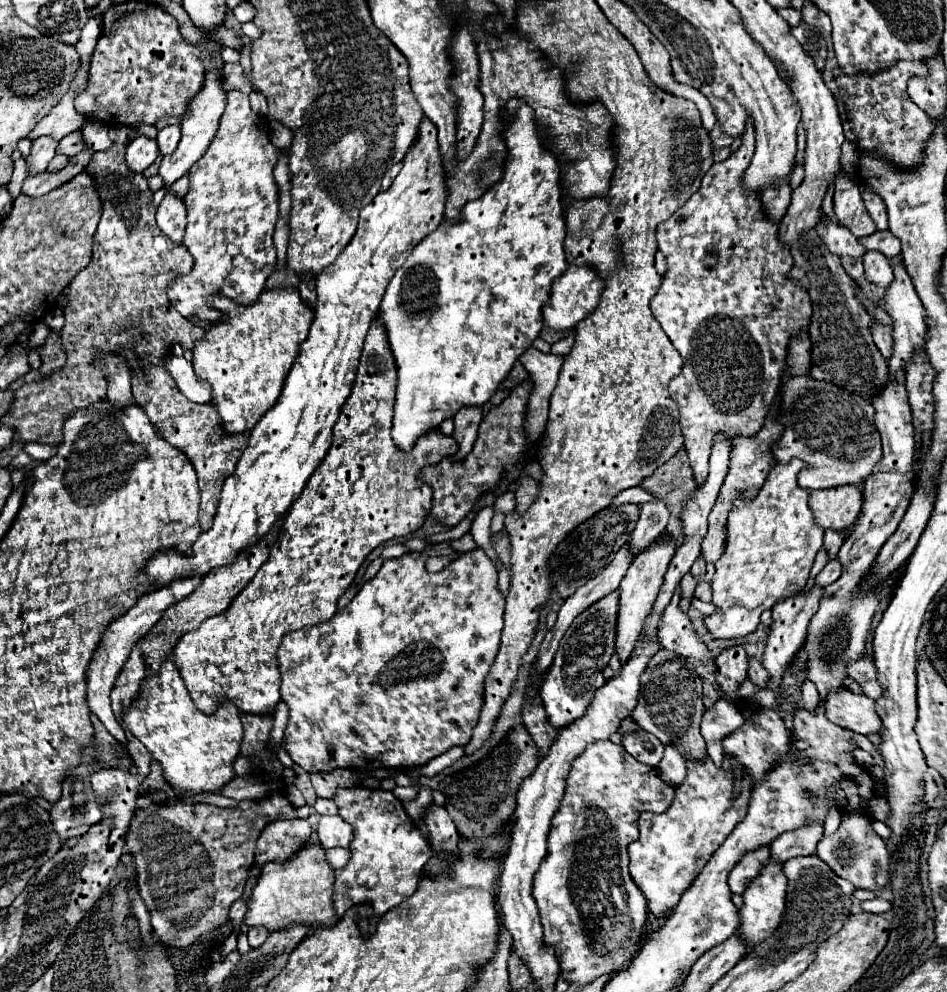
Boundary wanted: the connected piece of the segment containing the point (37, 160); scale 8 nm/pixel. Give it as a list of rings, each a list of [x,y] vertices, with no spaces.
[[[38,137],[38,139],[32,143],[30,155],[26,157],[28,177],[46,171],[48,163],[50,163],[52,157],[56,155],[56,147],[58,147],[58,141],[52,139],[52,137]]]

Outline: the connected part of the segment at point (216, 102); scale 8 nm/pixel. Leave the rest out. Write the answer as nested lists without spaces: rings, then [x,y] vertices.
[[[220,71],[206,73],[204,85],[202,85],[200,93],[190,101],[190,105],[186,109],[186,119],[180,125],[182,127],[182,137],[180,137],[178,149],[172,155],[162,157],[158,175],[164,181],[164,189],[170,189],[170,185],[176,179],[180,179],[184,173],[188,173],[188,169],[206,153],[206,149],[208,149],[214,133],[218,131],[218,121],[220,121],[220,115],[224,111],[224,105],[226,105],[226,95],[224,95],[224,89],[220,87]]]

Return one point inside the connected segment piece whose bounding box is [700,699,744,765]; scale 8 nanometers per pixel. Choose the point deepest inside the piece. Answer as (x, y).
(722, 718)

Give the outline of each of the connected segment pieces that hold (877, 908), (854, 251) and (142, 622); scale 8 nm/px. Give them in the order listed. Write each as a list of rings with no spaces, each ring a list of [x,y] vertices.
[[[876,897],[876,899],[870,899],[870,901],[860,901],[860,907],[862,907],[862,911],[868,911],[868,913],[888,913],[890,901]]]
[[[828,223],[828,225],[816,225],[816,231],[820,235],[820,239],[824,241],[824,245],[828,247],[830,253],[838,255],[838,257],[862,257],[866,253],[866,247],[842,225],[838,223]]]
[[[186,577],[186,579],[182,579],[182,581],[170,583],[166,589],[156,589],[156,591],[148,593],[146,597],[142,597],[142,599],[130,609],[130,613],[126,613],[124,617],[118,617],[118,621],[114,621],[114,623],[108,627],[100,649],[96,651],[98,657],[94,657],[94,659],[90,661],[90,665],[88,665],[86,683],[88,683],[88,705],[90,705],[90,711],[92,711],[92,713],[104,723],[104,727],[106,727],[120,743],[124,743],[124,745],[128,743],[128,737],[124,737],[126,731],[124,731],[124,727],[120,725],[120,721],[114,717],[112,707],[110,707],[110,691],[112,691],[112,687],[114,687],[114,681],[116,681],[118,673],[122,671],[122,667],[124,667],[124,663],[126,663],[126,659],[128,659],[128,655],[130,655],[130,651],[132,651],[132,645],[160,621],[162,613],[164,613],[172,603],[176,603],[176,601],[184,599],[188,593],[192,593],[194,587],[196,587],[200,581],[202,581],[200,577]]]

